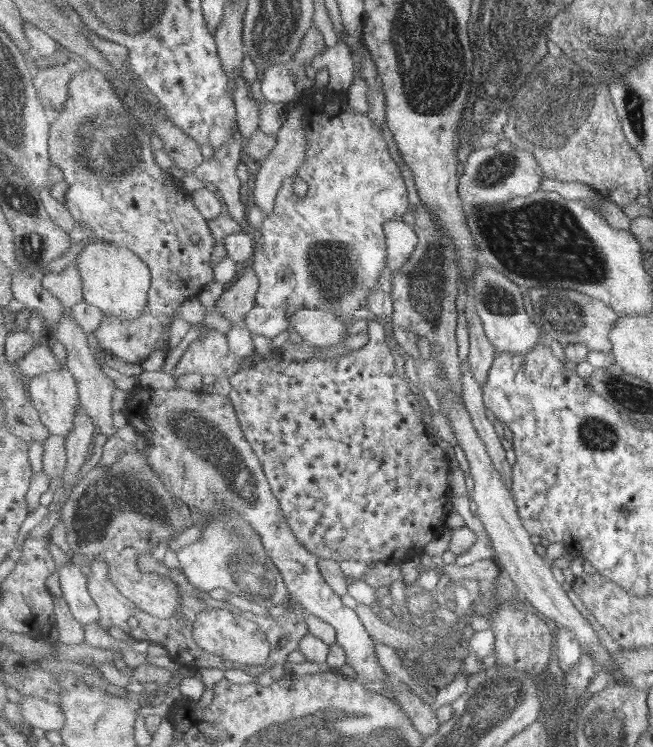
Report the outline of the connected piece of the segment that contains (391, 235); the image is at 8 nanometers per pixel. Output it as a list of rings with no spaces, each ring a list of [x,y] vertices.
[[[391,220],[386,223],[388,268],[399,272],[418,246],[418,235],[411,221]]]

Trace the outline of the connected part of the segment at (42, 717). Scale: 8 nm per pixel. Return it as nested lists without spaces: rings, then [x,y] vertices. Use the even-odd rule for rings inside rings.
[[[21,698],[17,703],[22,724],[31,731],[60,731],[65,726],[64,713],[57,705],[49,702],[39,702],[31,698]],[[55,718],[55,722],[53,722]]]

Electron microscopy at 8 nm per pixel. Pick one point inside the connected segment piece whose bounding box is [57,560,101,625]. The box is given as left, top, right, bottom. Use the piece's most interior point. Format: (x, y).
(73, 582)

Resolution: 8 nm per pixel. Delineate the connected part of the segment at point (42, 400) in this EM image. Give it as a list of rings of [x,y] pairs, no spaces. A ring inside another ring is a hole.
[[[66,366],[28,378],[28,390],[31,400],[39,411],[42,424],[49,430],[50,434],[68,437],[71,430],[75,428],[77,406],[81,405],[80,391],[76,381],[75,376]]]

